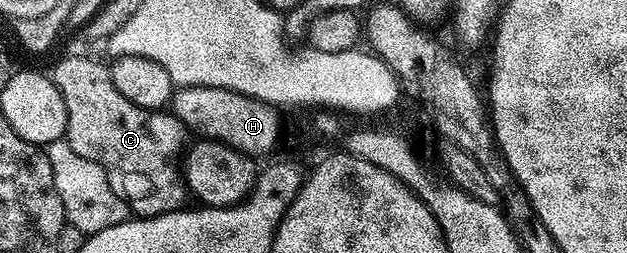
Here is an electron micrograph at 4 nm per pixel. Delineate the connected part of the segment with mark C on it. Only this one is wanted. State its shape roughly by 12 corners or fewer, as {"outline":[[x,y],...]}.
{"outline":[[64,57],[50,76],[68,145],[98,163],[137,218],[190,197],[186,128]]}

